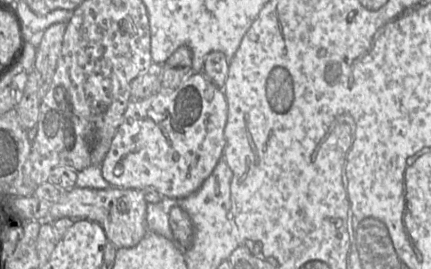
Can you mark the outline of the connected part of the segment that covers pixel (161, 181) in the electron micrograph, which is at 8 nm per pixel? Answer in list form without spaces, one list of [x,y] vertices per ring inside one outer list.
[[[203,72],[189,74],[175,89],[160,89],[154,95],[145,99],[134,101],[131,100],[124,112],[123,120],[118,127],[110,148],[106,153],[102,163],[102,177],[111,185],[120,189],[137,189],[143,191],[147,187],[155,188],[163,197],[185,198],[195,193],[210,176],[216,167],[218,161],[223,158],[225,146],[224,128],[227,120],[227,102],[223,89],[216,87]]]

